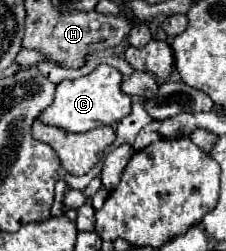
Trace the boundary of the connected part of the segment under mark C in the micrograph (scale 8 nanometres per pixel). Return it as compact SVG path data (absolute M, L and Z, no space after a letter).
M99 64L87 76L77 80L63 80L55 88L55 98L49 108L45 108L39 116L43 124L63 128L65 132L87 132L103 124L115 124L131 110L131 98L121 92L121 72L113 66Z

